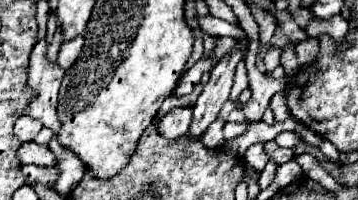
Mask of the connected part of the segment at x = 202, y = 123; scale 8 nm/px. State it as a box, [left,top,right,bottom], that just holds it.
[191,53,243,139]

